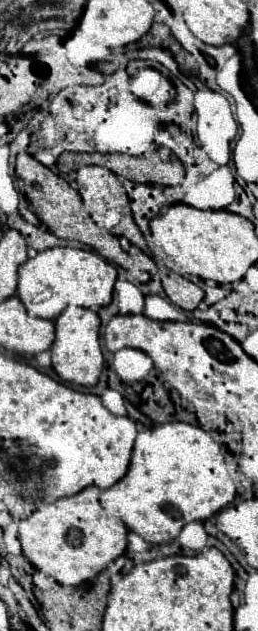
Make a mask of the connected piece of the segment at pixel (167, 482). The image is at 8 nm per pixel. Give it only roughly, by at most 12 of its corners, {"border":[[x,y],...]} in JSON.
{"border":[[146,427],[108,515],[168,543],[234,499],[220,445]]}

